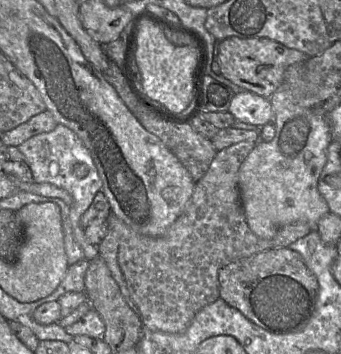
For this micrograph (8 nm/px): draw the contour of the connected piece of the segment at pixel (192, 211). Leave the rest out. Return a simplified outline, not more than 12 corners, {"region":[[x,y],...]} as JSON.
{"region":[[217,151],[162,236],[113,213],[98,245],[145,328],[184,332],[220,298],[221,268],[288,247],[296,222],[249,228],[238,171]]}

